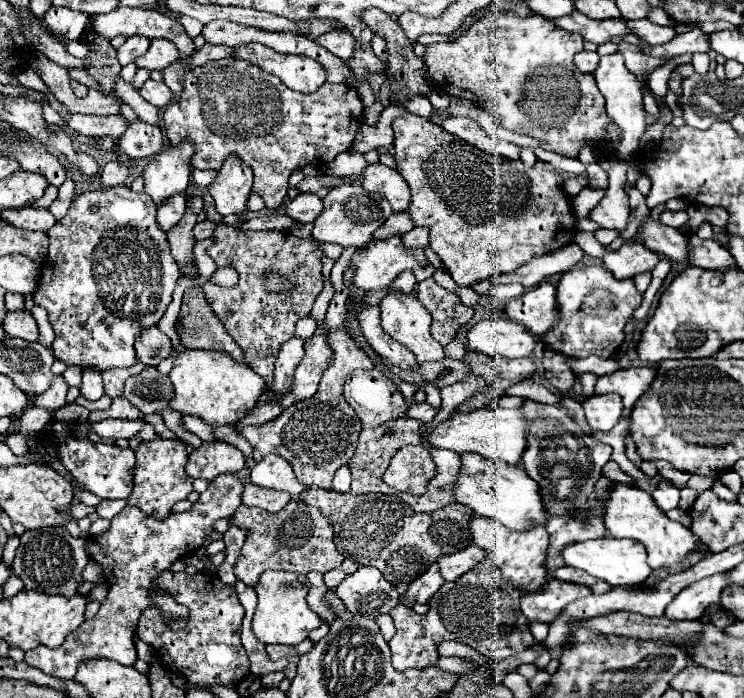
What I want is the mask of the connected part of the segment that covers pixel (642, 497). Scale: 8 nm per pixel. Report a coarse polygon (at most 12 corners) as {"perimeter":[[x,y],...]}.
{"perimeter":[[616,484],[604,522],[670,574],[708,552],[640,488]]}

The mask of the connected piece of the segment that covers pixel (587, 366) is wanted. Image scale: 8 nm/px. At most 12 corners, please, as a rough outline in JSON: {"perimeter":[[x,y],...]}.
{"perimeter":[[594,355],[570,358],[576,376],[593,372],[602,376],[620,369],[615,359]]}

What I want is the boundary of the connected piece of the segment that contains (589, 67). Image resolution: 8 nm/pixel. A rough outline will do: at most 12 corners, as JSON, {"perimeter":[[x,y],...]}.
{"perimeter":[[580,52],[574,62],[582,72],[594,72],[598,52]]}

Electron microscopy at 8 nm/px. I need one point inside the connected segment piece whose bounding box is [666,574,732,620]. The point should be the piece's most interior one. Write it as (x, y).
(691, 603)

